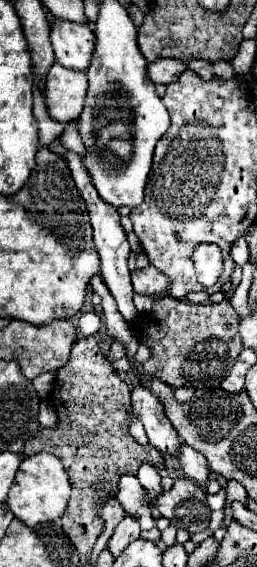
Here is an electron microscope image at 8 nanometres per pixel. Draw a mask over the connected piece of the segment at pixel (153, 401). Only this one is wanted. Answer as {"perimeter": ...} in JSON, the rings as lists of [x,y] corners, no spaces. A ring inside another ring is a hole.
{"perimeter":[[[137,387],[131,393],[131,409],[145,425],[151,445],[155,449],[159,449],[161,453],[177,455],[179,437],[177,437],[177,431],[173,429],[173,425],[169,423],[159,399],[155,395],[149,395],[149,391],[145,391],[145,387]]]}

